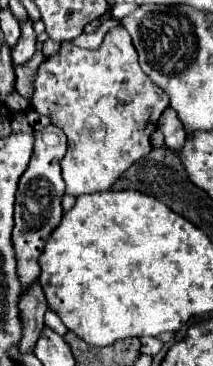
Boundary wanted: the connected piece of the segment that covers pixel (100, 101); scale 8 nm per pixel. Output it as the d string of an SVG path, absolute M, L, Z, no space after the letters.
M120 26L106 32L100 48L96 50L78 48L70 42L64 42L56 56L46 58L40 64L34 80L34 94L30 100L30 106L38 114L48 116L50 124L58 126L68 138L68 150L60 164L62 178L66 182L66 194L70 196L110 190L110 186L126 168L130 168L136 160L152 150L150 134L156 130L158 118L168 104L168 94L142 72L136 48L132 46L128 32Z

